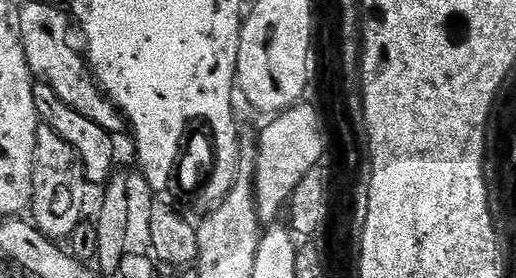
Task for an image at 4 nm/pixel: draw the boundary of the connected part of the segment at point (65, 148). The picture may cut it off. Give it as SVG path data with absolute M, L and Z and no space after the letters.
M41 124L37 127L37 143L33 157L33 200L31 221L48 238L65 240L77 230L81 222L81 209L85 206L85 169L83 160L59 132Z

